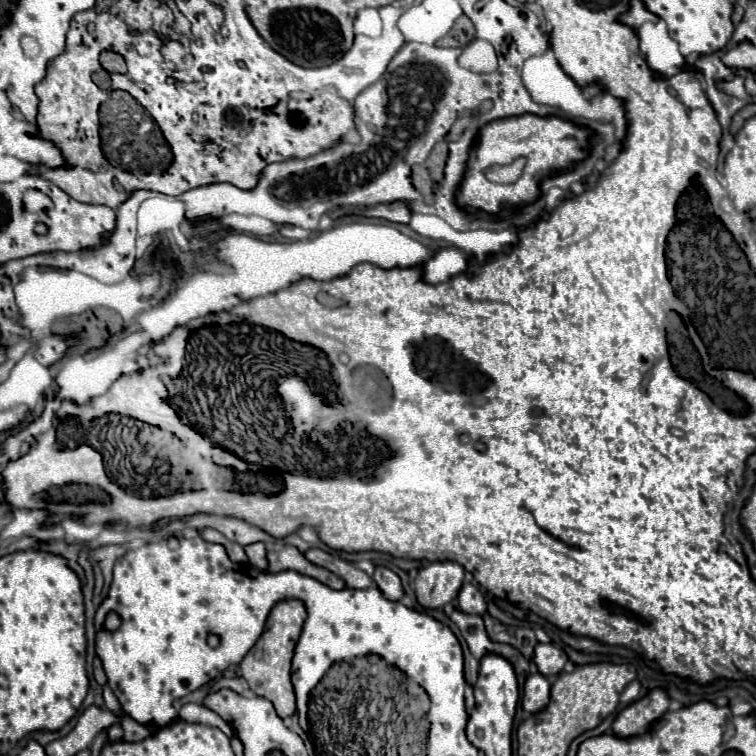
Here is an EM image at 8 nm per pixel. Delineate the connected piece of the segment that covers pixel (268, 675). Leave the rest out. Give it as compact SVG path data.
M299 600L277 602L273 606L273 610L269 612L261 638L257 640L257 644L249 650L249 654L241 662L241 672L243 672L247 686L257 696L271 700L281 718L287 718L295 712L295 692L293 692L293 684L291 684L291 658L293 658L293 650L299 640L305 618L307 618L307 612L305 612L303 602L299 602Z

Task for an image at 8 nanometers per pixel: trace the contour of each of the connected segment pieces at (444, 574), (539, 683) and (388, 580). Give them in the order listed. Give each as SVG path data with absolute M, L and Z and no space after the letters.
M431 562L419 570L415 578L415 594L417 602L423 608L435 610L457 598L461 584L465 578L465 570L457 562Z
M531 674L525 682L525 692L523 692L523 708L527 712L539 712L549 704L549 690L551 684L543 674Z
M385 566L375 568L373 580L375 580L377 588L383 592L383 596L385 596L387 600L401 600L401 598L403 598L401 580L399 580L399 576L397 576L395 572L391 572L389 568L385 568Z

